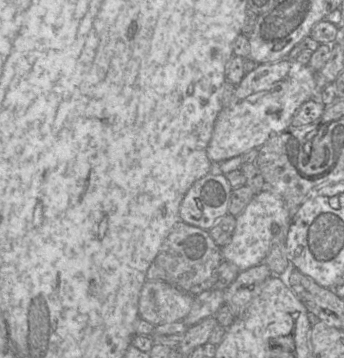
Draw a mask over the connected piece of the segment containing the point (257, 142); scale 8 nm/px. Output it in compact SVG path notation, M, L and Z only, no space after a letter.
M295 59L257 64L236 85L227 105L219 112L207 147L207 156L215 164L241 156L253 148L259 148L272 136L291 126L297 109L316 93L315 73L308 65Z

